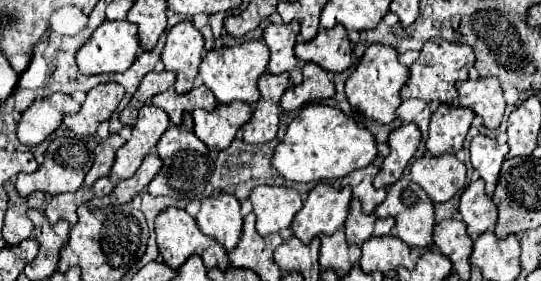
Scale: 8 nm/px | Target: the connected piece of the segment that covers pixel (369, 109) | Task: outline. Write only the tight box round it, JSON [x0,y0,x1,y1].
[346,44,408,124]

